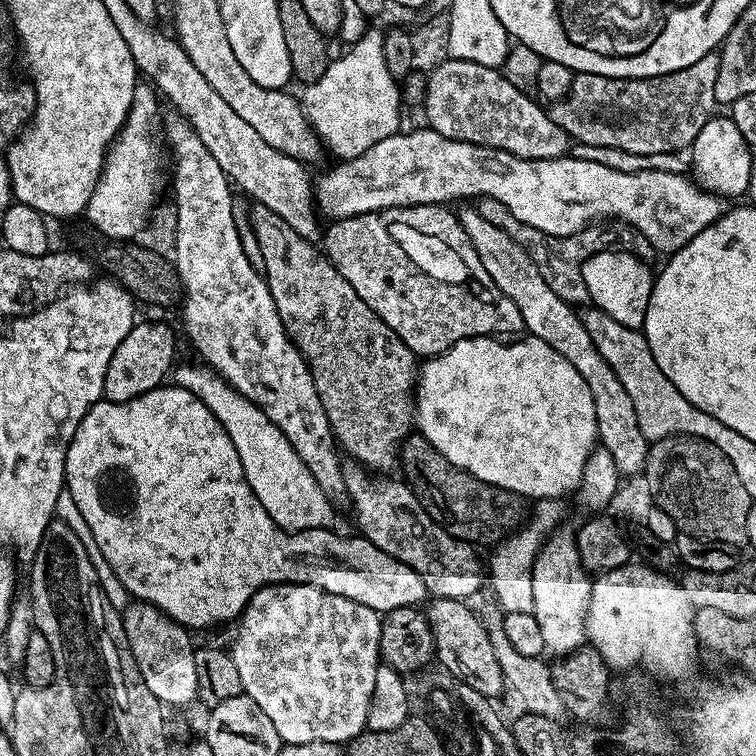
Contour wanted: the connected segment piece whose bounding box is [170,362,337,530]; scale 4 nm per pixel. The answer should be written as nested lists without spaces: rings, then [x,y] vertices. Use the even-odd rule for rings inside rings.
[[[177,363],[170,376],[171,383],[175,387],[190,390],[190,394],[200,399],[208,407],[210,414],[214,414],[214,418],[222,422],[226,434],[230,434],[230,442],[234,442],[234,450],[238,450],[246,482],[250,490],[254,490],[258,502],[262,502],[266,514],[274,518],[279,528],[332,528],[335,525],[337,509],[319,489],[318,482],[314,480],[302,458],[295,453],[294,446],[287,440],[286,434],[262,409],[242,394],[238,394],[211,368],[195,363]]]

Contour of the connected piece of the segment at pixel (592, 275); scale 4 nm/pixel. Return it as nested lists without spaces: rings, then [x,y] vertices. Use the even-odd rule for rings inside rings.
[[[601,250],[593,252],[582,266],[582,278],[585,279],[586,288],[589,291],[589,301],[595,307],[602,309],[614,322],[622,322],[622,326],[630,326],[637,330],[643,329],[646,318],[646,306],[650,302],[652,293],[652,281],[654,279],[653,269],[650,264],[632,252],[621,250]]]

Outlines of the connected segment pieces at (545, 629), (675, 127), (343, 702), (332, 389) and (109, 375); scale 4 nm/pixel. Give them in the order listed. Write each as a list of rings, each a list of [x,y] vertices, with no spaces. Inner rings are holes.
[[[561,527],[553,531],[540,548],[540,553],[536,555],[534,562],[534,606],[531,614],[542,629],[542,642],[549,653],[553,652],[553,657],[559,658],[585,647],[588,631],[586,630],[586,614],[590,604],[590,594],[592,593],[593,577],[582,566],[578,546],[573,529]]]
[[[711,52],[692,66],[646,79],[614,79],[577,73],[567,95],[553,101],[548,113],[577,143],[618,148],[640,155],[679,153],[691,147],[698,130],[714,114],[719,60],[719,53]]]
[[[267,584],[265,588],[259,588],[250,598],[250,602],[238,617],[238,623],[235,625],[235,627],[237,626],[236,641],[230,645],[230,651],[234,658],[234,666],[242,678],[243,695],[254,698],[254,702],[258,702],[258,707],[270,717],[270,723],[274,725],[274,730],[278,730],[284,744],[326,742],[344,746],[367,729],[370,698],[374,694],[374,674],[382,663],[380,659],[381,619],[381,613],[370,610],[370,606],[362,606],[358,602],[354,602],[350,598],[342,598],[338,594],[326,594],[326,590],[318,590],[314,586],[305,584]]]
[[[253,203],[248,223],[254,230],[258,248],[262,253],[263,275],[280,321],[300,349],[312,369],[314,386],[317,387],[322,407],[326,410],[329,426],[337,445],[353,456],[357,465],[376,474],[388,474],[397,467],[400,448],[404,440],[413,435],[416,418],[416,378],[418,357],[402,342],[402,338],[386,322],[378,318],[374,310],[358,298],[350,282],[343,278],[337,268],[311,241],[301,235],[284,218],[268,206]]]
[[[143,320],[134,324],[106,366],[102,398],[112,402],[130,401],[159,387],[175,363],[175,354],[176,336],[170,327],[162,322]]]

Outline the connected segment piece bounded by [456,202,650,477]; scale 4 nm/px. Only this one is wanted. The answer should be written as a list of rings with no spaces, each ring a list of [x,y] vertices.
[[[461,203],[456,213],[459,224],[466,230],[482,266],[498,290],[517,306],[521,325],[526,326],[525,331],[540,338],[548,346],[554,346],[554,350],[558,350],[558,354],[562,354],[562,358],[566,358],[566,362],[570,362],[570,366],[574,366],[574,370],[578,370],[578,374],[586,378],[586,386],[590,386],[590,394],[594,398],[596,434],[610,458],[614,458],[614,466],[618,466],[618,470],[625,477],[632,476],[635,472],[636,475],[643,473],[650,441],[638,426],[638,414],[634,414],[634,402],[630,402],[630,394],[626,394],[622,382],[618,382],[618,374],[610,370],[610,362],[606,362],[606,358],[598,354],[598,346],[594,346],[591,341],[589,331],[575,307],[556,296],[522,246],[504,230],[482,218],[475,205]]]

